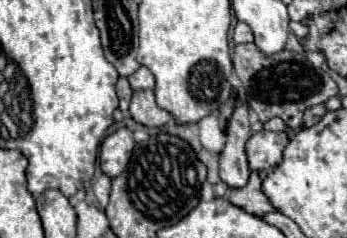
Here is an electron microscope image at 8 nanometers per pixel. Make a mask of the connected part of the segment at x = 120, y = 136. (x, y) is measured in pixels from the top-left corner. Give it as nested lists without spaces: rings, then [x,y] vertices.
[[[118,129],[112,135],[108,135],[100,145],[100,169],[108,177],[118,177],[124,173],[130,155],[134,149],[132,131]]]

